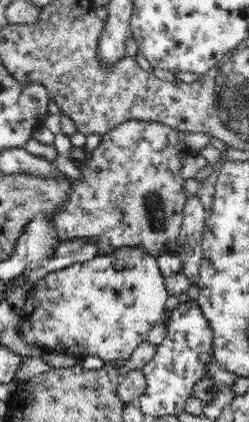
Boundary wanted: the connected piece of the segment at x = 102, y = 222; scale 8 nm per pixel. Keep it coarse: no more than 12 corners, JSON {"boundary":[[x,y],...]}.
{"boundary":[[184,132],[101,136],[52,217],[58,241],[176,253]]}

